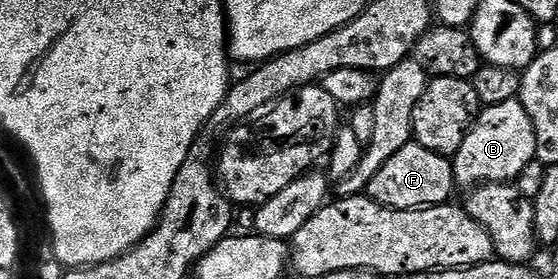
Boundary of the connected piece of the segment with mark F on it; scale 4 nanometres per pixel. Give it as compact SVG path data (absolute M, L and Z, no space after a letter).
M415 141L407 143L370 181L367 194L376 203L393 207L395 211L419 211L422 207L438 207L449 202L452 191L457 190L449 156L439 155Z

